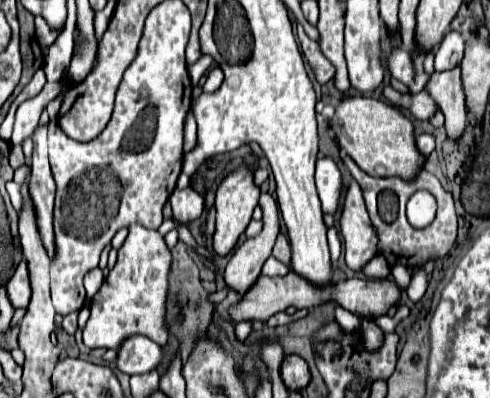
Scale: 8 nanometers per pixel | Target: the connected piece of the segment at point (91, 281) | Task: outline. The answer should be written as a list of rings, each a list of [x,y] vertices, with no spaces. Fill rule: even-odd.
[[[94,268],[94,270],[90,270],[90,272],[84,276],[84,288],[86,288],[88,300],[92,298],[92,294],[98,292],[102,280],[104,280],[104,276],[102,276],[102,270],[100,270],[100,268]]]

